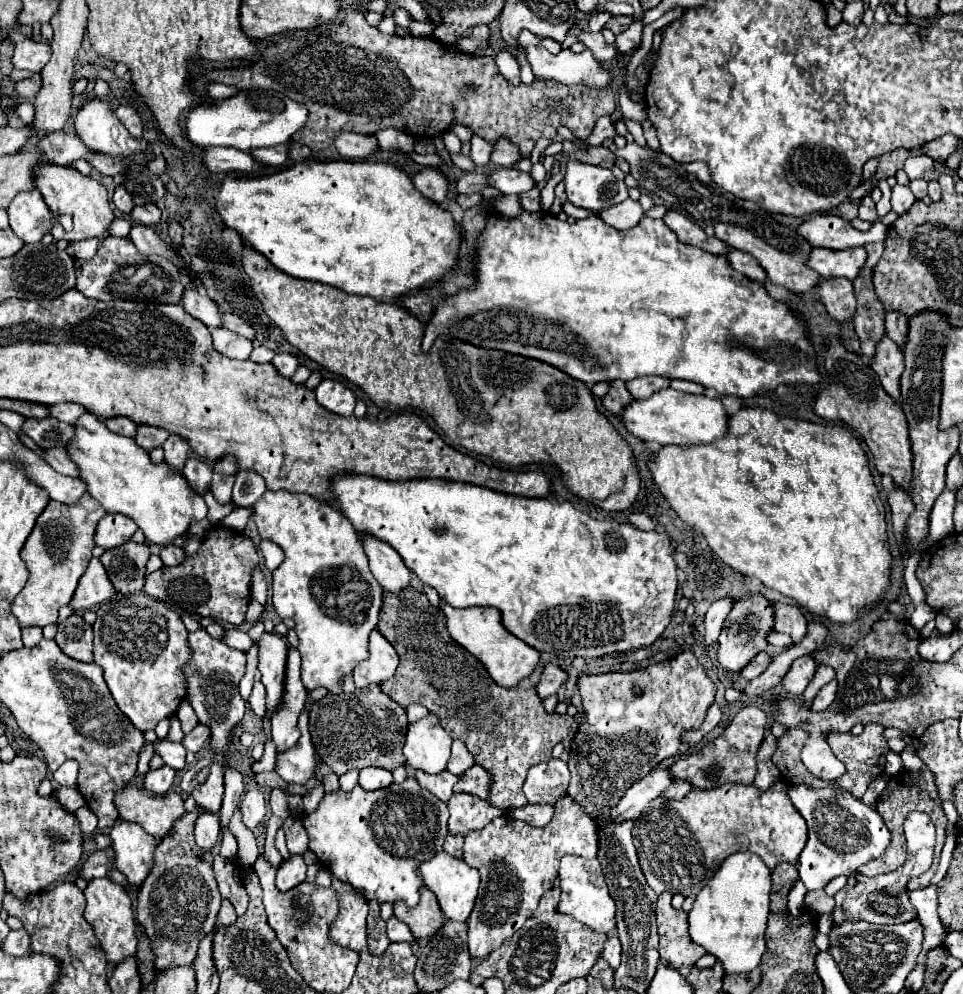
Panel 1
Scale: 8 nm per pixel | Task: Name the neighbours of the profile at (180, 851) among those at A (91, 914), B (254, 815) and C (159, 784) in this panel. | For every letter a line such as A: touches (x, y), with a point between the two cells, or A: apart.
A: touches (135, 912)
B: apart
C: apart

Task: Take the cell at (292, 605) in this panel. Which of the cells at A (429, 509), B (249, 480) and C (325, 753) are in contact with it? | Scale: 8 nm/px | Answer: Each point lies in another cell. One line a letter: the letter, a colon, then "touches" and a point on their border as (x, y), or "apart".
A: touches (350, 523)
B: touches (260, 497)
C: touches (335, 693)

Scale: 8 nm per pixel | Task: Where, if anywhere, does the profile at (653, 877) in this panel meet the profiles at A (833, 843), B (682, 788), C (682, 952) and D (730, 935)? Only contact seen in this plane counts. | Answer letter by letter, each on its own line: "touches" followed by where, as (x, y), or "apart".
A: touches (801, 816)
B: touches (682, 798)
C: touches (666, 891)
D: touches (715, 873)

